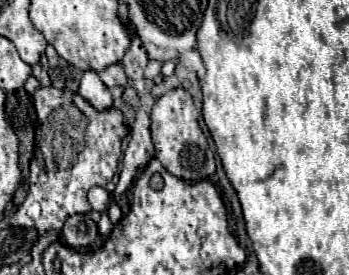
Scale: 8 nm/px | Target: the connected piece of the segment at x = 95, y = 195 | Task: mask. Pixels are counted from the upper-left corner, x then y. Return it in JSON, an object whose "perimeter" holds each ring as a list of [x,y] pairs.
{"perimeter":[[[99,186],[91,188],[89,190],[89,204],[93,206],[93,210],[97,210],[101,214],[107,212],[107,208],[109,208],[109,192],[105,188],[99,188]]]}

